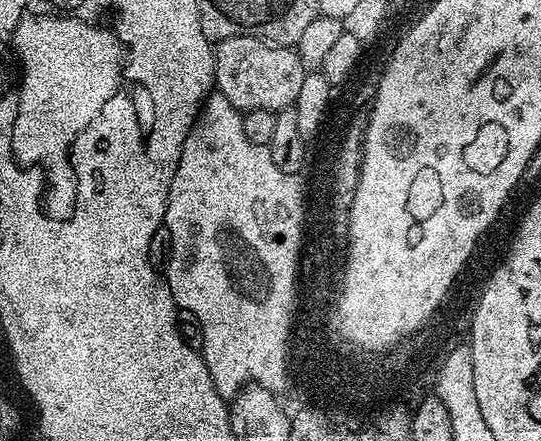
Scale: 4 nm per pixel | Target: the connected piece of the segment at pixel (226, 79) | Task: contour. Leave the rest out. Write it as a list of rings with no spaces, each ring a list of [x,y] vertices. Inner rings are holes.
[[[253,36],[225,38],[214,50],[214,86],[239,112],[291,109],[307,73],[297,49],[276,46]]]

